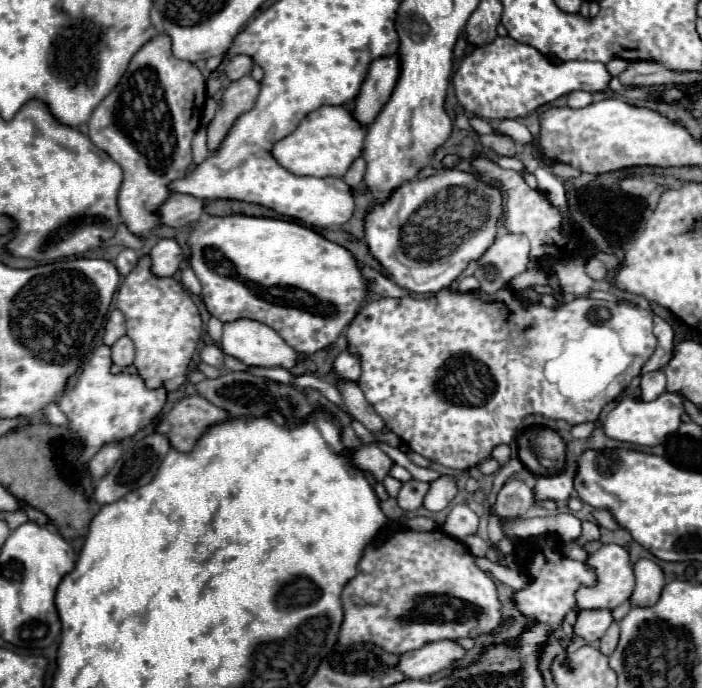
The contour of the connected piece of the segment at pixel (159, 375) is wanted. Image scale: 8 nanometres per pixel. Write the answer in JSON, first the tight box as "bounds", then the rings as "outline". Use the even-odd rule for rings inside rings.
{"bounds":[117,256,201,390],"outline":[[[149,256],[141,258],[139,264],[127,274],[117,292],[117,308],[125,314],[127,336],[135,344],[135,368],[149,388],[167,386],[175,390],[185,382],[191,358],[201,338],[201,316],[175,278],[155,278],[149,270]]]}

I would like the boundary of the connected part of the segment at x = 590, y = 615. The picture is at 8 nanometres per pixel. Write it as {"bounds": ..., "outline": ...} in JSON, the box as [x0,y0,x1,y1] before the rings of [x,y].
{"bounds":[575,610,611,642],"outline":[[[579,610],[575,634],[587,642],[595,642],[607,632],[611,622],[611,610]]]}

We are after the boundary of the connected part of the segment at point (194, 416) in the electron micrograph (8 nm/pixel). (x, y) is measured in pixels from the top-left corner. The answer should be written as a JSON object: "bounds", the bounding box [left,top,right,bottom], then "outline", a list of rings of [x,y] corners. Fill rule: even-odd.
{"bounds":[157,394,229,452],"outline":[[[195,394],[177,402],[173,410],[159,422],[157,432],[167,434],[175,450],[189,452],[211,424],[227,418],[229,414],[223,408],[217,408],[207,398]]]}

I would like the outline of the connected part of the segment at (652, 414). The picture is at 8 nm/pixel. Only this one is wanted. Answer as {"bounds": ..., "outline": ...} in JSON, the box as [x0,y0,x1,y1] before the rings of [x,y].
{"bounds":[603,392,683,446],"outline":[[[665,392],[653,402],[643,402],[635,398],[623,398],[605,418],[603,430],[609,438],[619,440],[619,442],[629,442],[637,446],[657,446],[661,444],[669,434],[675,434],[679,424],[681,424],[681,414],[683,414],[683,396]]]}

